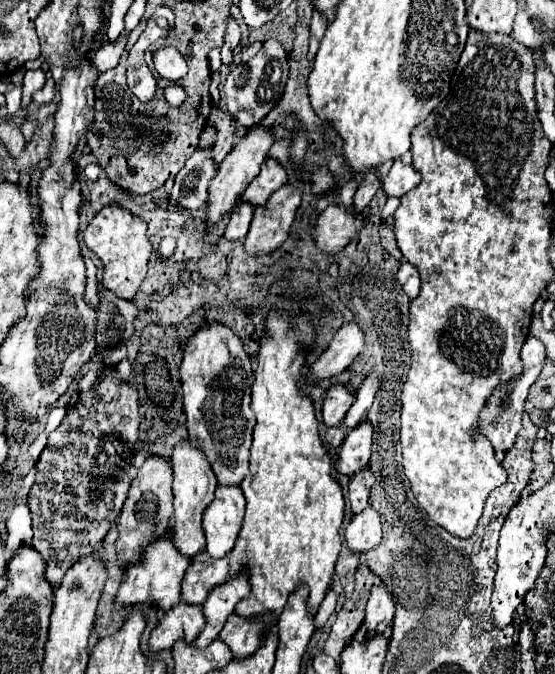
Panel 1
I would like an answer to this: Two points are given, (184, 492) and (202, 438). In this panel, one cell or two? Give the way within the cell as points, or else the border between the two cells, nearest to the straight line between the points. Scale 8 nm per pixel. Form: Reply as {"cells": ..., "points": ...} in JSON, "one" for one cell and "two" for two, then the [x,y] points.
{"cells":"two","points":[[188,439],[197,448],[202,449],[203,454],[207,455],[218,485]]}

